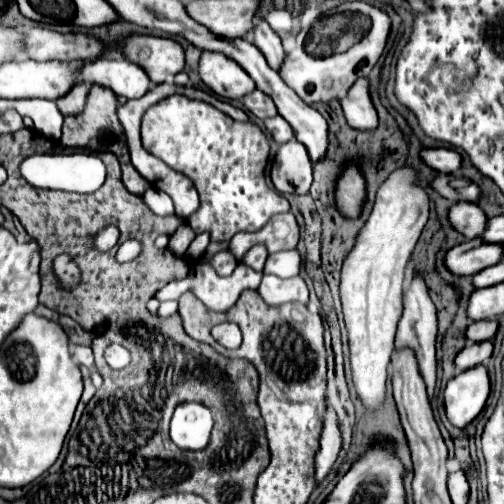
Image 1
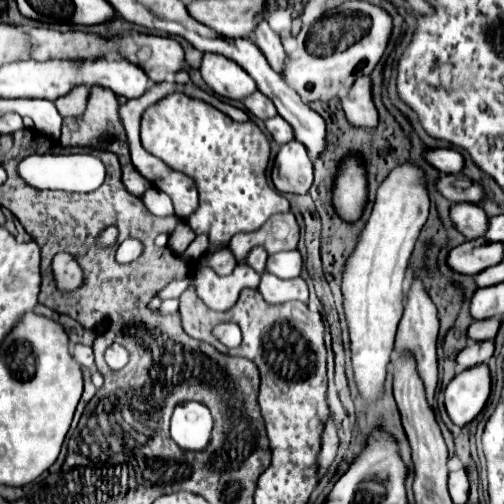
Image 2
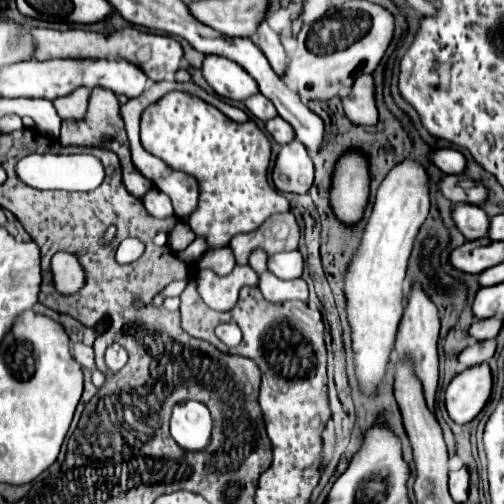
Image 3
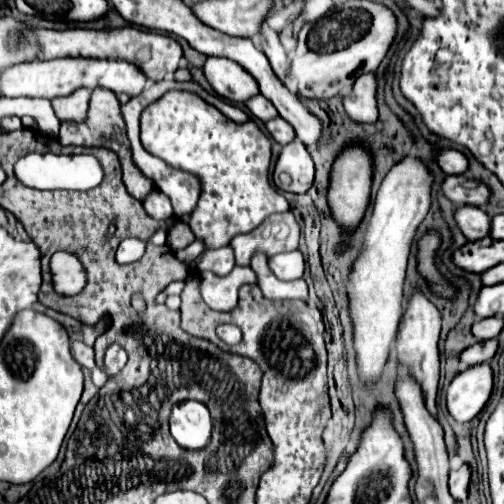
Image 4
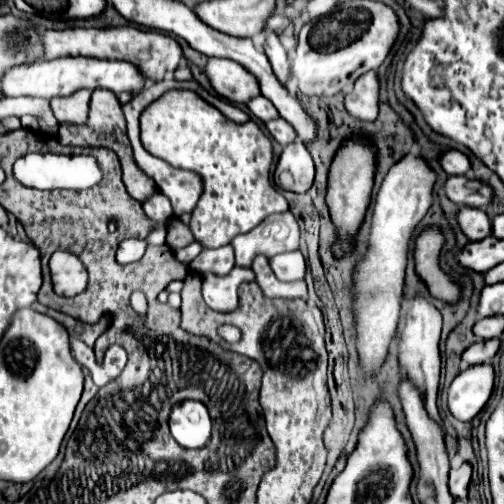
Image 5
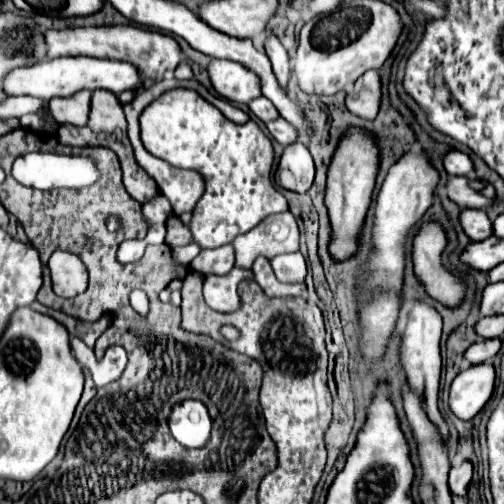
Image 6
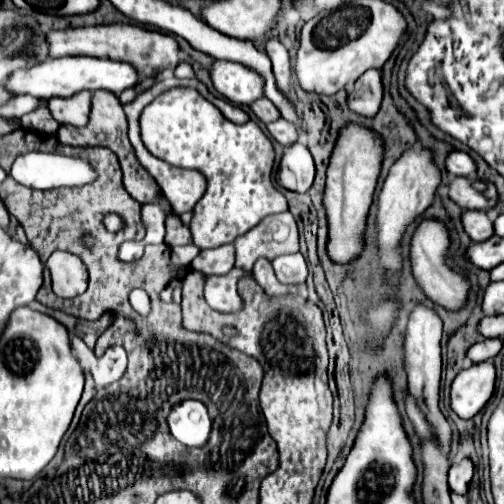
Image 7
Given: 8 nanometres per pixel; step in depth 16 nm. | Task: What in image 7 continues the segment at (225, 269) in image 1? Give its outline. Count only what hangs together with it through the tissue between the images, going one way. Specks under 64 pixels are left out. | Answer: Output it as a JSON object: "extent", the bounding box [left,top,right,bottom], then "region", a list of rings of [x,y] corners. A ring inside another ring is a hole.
{"extent":[198,244,234,274],"region":[[[224,244],[198,254],[198,270],[202,274],[228,274],[234,268],[234,246]]]}

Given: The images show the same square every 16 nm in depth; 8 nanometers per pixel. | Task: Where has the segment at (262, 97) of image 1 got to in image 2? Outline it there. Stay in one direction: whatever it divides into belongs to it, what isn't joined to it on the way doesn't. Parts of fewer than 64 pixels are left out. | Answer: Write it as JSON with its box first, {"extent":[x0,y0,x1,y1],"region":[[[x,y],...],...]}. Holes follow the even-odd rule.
{"extent":[244,90,278,120],"region":[[[258,90],[244,98],[244,106],[246,106],[246,110],[248,110],[250,114],[254,114],[254,116],[260,118],[260,120],[272,118],[272,116],[278,114],[274,102],[272,102],[268,96],[264,96],[262,92],[258,92]]]}

